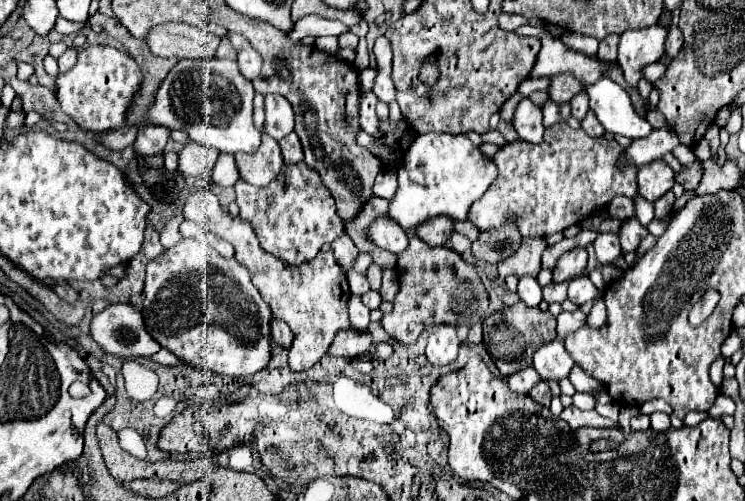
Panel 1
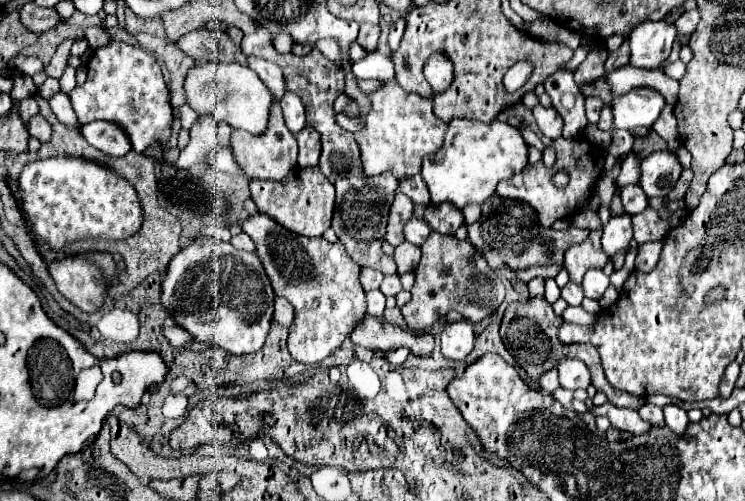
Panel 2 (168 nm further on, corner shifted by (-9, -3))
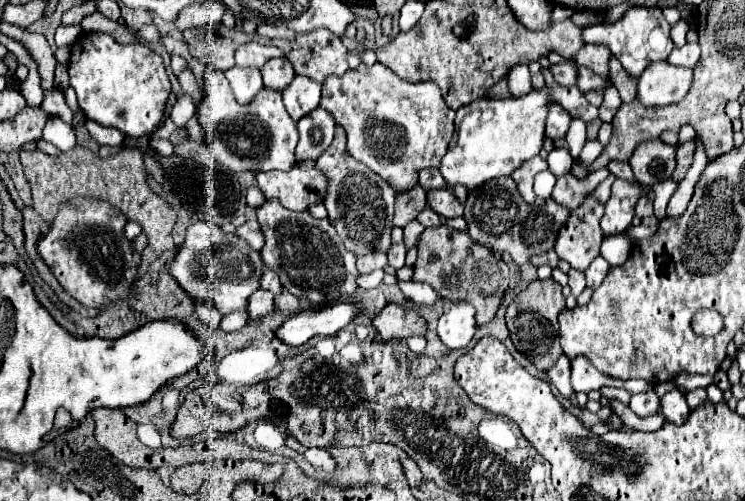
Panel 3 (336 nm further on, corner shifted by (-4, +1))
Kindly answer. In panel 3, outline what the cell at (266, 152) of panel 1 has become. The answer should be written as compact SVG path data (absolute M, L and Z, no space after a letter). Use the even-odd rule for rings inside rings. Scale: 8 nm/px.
M207 68L207 76L205 76L205 100L203 106L199 110L199 118L205 130L205 136L209 140L213 158L233 170L233 172L241 172L241 170L251 170L251 172L267 172L267 170L291 170L295 166L295 146L297 146L297 126L295 122L291 122L291 118L285 112L283 100L281 100L281 92L277 90L269 90L269 88L261 88L257 98L247 104L247 106L239 106L233 98L233 92L223 76L223 72Z

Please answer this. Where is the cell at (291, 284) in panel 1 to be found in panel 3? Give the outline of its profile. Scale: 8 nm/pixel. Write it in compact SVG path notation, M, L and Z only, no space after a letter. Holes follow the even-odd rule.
M275 200L257 208L257 220L265 234L265 246L261 250L263 262L279 276L289 294L305 298L313 306L331 306L341 300L351 300L357 294L355 280L359 272L355 268L355 254L343 248L329 220L311 218L309 212L297 214L285 210Z

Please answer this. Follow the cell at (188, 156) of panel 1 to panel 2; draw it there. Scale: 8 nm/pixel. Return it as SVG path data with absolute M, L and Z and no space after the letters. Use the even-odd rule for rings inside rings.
M202 114L190 128L190 142L174 162L178 168L190 168L196 162L204 162L216 146L228 146L228 134L232 128L212 114Z

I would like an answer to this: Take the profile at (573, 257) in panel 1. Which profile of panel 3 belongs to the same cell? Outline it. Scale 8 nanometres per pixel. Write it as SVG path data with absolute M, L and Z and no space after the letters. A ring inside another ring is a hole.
M587 198L587 200L581 202L581 206L577 210L571 212L567 224L559 230L559 238L555 242L555 252L561 260L569 262L571 268L575 268L579 272L585 272L587 266L591 264L591 260L599 256L599 246L601 246L601 240L603 240L603 232L599 228L601 216L603 216L603 204Z

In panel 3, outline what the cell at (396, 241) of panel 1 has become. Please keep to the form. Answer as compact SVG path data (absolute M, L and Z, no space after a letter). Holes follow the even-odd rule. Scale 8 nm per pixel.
M425 208L419 216L417 216L417 222L421 222L425 228L431 228L431 226L439 226L441 224L441 218L437 214L431 214L431 208Z

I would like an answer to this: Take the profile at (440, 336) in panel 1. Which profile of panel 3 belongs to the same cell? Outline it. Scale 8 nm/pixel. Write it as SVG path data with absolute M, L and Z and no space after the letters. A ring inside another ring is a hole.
M469 302L447 304L443 316L439 318L437 334L447 348L465 348L475 334L475 308Z

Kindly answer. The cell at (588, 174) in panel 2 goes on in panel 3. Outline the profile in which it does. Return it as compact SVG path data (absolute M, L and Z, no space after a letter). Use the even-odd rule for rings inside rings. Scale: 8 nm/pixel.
M535 156L531 160L527 160L519 170L515 170L511 174L511 178L515 180L517 184L517 190L519 194L523 196L523 200L527 204L535 204L535 194L533 194L533 178L537 172L541 172L548 168L545 159Z

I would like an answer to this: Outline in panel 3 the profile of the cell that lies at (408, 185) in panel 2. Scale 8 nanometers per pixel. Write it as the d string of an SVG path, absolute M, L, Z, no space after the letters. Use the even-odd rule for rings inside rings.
M437 168L421 170L419 172L419 186L423 186L423 190L437 190L437 188L445 188L445 180L441 178Z

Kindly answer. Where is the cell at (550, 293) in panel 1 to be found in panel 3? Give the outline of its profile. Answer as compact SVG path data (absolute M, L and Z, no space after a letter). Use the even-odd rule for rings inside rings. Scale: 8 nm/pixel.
M571 268L571 270L567 272L567 276L569 276L569 288L571 288L571 294L573 294L573 296L579 296L579 294L583 292L583 288L585 288L585 274Z

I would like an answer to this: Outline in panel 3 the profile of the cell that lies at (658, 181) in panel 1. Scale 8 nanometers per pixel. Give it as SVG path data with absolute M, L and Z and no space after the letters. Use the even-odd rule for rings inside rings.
M661 140L641 142L635 148L629 166L633 168L635 180L641 186L669 180L675 170L675 146L669 146Z

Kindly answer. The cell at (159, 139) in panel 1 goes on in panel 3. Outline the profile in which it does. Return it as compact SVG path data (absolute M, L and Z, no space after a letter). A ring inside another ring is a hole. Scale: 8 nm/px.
M83 32L71 48L69 84L75 88L79 108L85 112L89 120L99 122L101 126L113 126L131 138L151 134L159 126L159 122L163 120L169 92L171 92L171 84L165 74L163 60L151 48L139 42L119 44L109 34L89 34L89 32Z

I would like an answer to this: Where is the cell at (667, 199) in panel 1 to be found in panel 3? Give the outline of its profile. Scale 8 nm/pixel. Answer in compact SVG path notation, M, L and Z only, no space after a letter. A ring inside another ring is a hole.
M687 142L677 148L677 168L673 172L673 182L681 182L685 178L689 166L693 164L693 152L695 152L693 142Z

